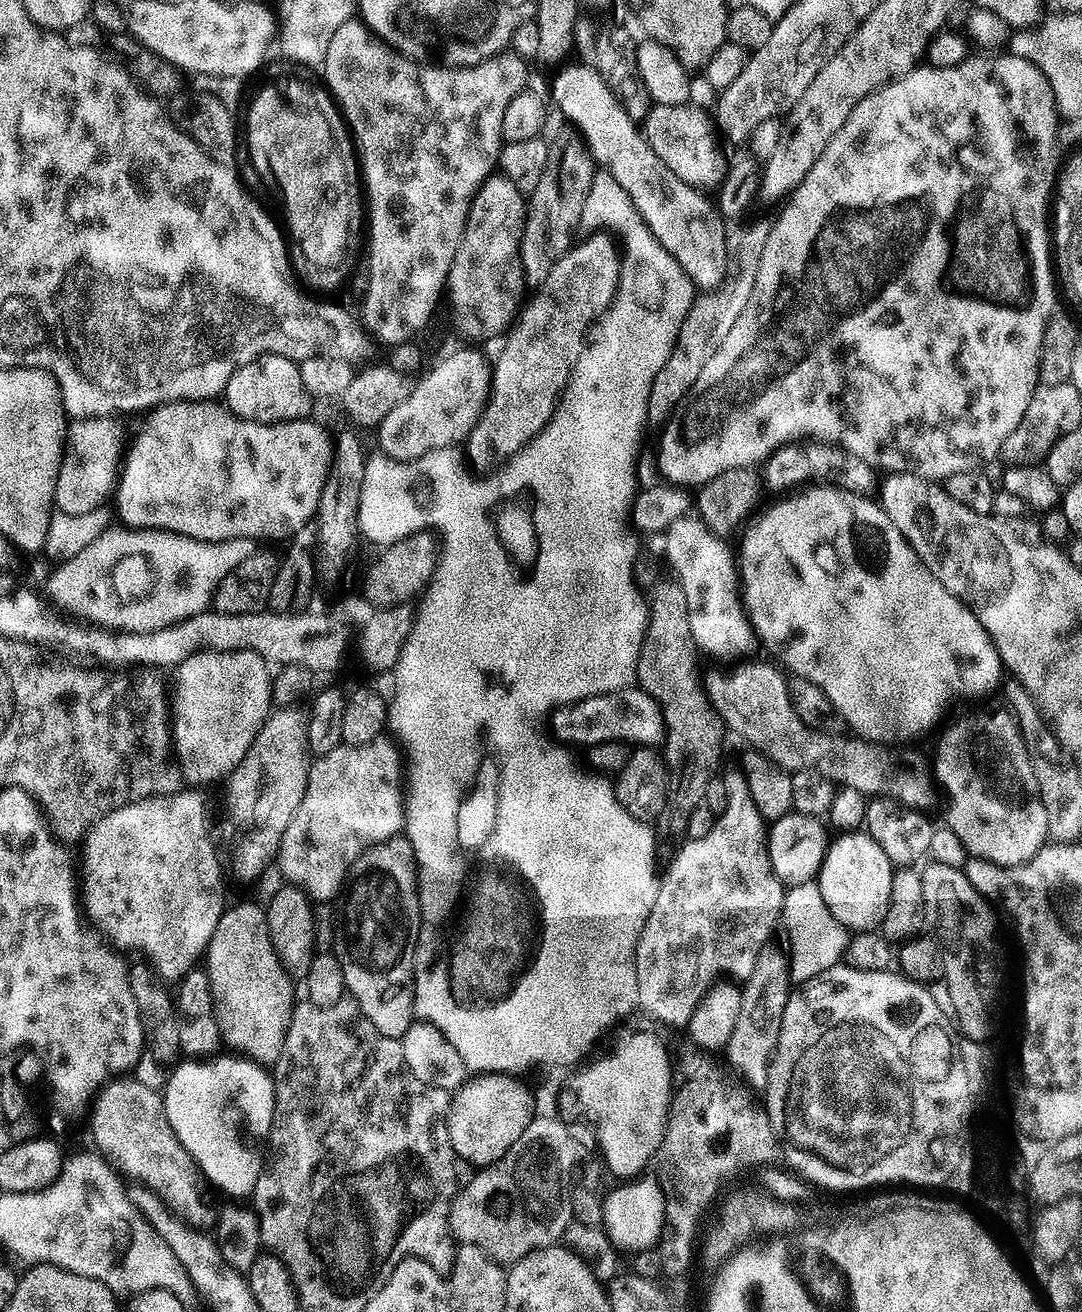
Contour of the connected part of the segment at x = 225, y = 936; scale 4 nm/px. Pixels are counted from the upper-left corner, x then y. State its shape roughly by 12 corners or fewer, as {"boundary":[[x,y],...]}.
{"boundary":[[261,905],[225,907],[206,971],[221,1041],[274,1066],[294,981]]}

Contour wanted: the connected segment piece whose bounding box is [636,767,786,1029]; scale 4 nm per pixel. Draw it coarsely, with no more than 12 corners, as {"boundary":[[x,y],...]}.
{"boundary":[[739,767],[636,943],[639,1011],[683,1029],[748,979],[786,885]]}

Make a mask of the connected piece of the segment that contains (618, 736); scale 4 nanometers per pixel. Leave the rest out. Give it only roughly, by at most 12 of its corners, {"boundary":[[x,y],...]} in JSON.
{"boundary":[[638,686],[551,713],[568,746],[660,746],[659,702]]}

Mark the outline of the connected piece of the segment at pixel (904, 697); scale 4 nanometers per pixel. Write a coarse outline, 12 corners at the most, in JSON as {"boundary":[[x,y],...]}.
{"boundary":[[810,486],[738,548],[757,641],[859,739],[1001,687],[879,503]]}

